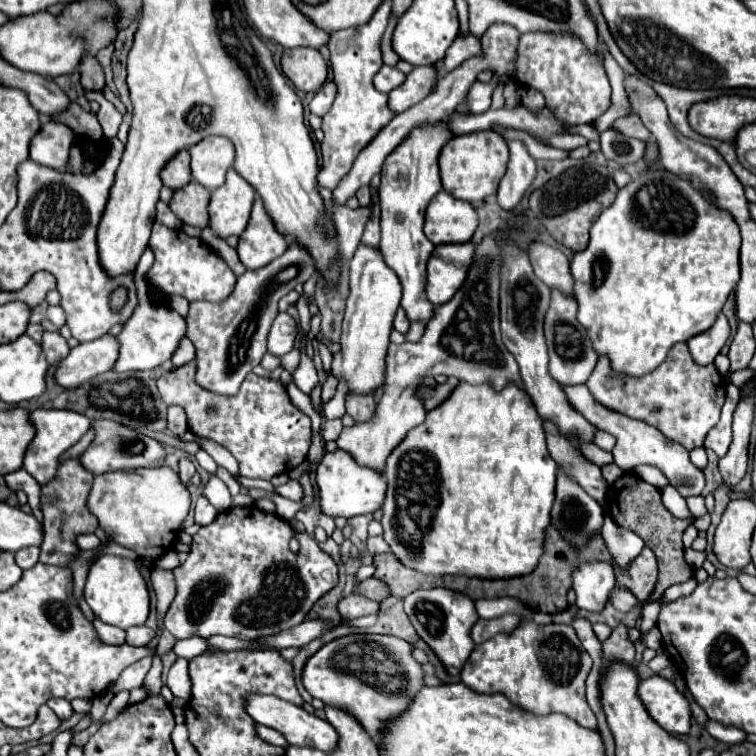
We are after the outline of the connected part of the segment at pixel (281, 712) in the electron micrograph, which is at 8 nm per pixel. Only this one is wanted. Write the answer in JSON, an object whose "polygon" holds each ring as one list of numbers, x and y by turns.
{"polygon":[[260,693,248,695,246,701,244,701,244,709,256,723,272,727,278,733,282,733,284,739,288,741,288,745,314,747,314,749,320,749,324,753,330,753,330,751,334,751,334,747,338,743,338,735,336,735,334,727,330,727,330,723,326,723,324,719,318,719,316,715,306,713,302,707,298,707,290,701,284,701,276,695,260,695]]}

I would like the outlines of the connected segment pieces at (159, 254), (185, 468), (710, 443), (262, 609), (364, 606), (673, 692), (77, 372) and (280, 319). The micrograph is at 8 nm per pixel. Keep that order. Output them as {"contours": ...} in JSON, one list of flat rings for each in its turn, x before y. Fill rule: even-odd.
{"contours":[[[154,221,150,249,154,253,154,265,148,269,146,279,150,285,162,289,168,295,182,295,188,301,218,301,226,299,226,295,230,295,230,291,234,289,236,275,218,257,218,253,202,239,188,237,182,229,168,229,162,223]],[[182,457,180,459,180,479,184,485,188,485,190,477,196,473,196,467,194,467,194,461,188,459,188,457]],[[727,392,720,421,708,432,704,441,704,447,712,449,719,458,725,456,732,441,732,419,737,402,738,398,732,397]],[[248,505,220,511,210,525,202,527,194,535,188,559,174,569,174,575,178,583,178,595,164,617,164,625,176,639,186,639,192,635,244,635,244,639,258,639,266,635,276,635,302,623,312,605,324,593,336,587,338,565,328,553,318,547,318,543,308,533,296,533,286,519,274,513,262,513,258,507],[294,537,300,541,298,553,292,553,288,547,290,539]],[[352,593,352,595,338,601,338,613,342,619,354,619,354,617,378,613,378,607,380,605,376,601,370,601,358,593]],[[660,675,640,681,638,697,644,703,648,715,670,735,686,735,690,731,690,707,688,699]],[[102,335,96,341,76,345,70,355,60,363,56,381,64,389,80,387,86,379,92,379,114,367,118,359,118,339]],[[278,313,268,333,268,353,282,357,294,347,296,321,288,313]]]}

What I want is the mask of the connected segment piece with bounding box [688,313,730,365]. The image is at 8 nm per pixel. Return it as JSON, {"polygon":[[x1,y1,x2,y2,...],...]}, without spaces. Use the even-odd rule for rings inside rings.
{"polygon":[[720,313,714,327,710,327,710,331,704,331,702,335,696,335,694,339,688,341,688,349,692,353,694,363,698,363,698,365,714,363,714,357,720,353,720,349,728,341,728,335,730,335,728,321]]}

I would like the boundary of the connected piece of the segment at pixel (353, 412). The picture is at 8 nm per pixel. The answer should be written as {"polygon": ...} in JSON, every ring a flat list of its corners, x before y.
{"polygon":[[348,395,346,397,346,411,358,423,364,423,364,421,372,419,374,417,374,409,376,409,376,403,374,403,372,395,366,395,366,397]]}

